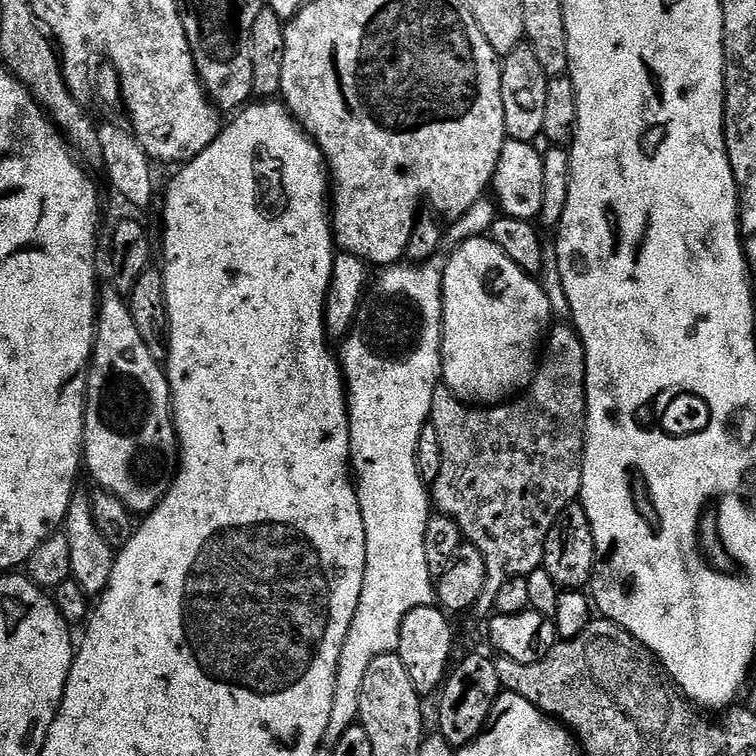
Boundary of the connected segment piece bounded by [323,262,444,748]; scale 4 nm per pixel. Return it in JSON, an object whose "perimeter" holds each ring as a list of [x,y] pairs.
{"perimeter":[[[401,262],[385,267],[381,271],[384,273],[371,281],[364,303],[356,312],[356,321],[348,335],[343,337],[344,353],[338,356],[348,397],[348,429],[352,435],[350,468],[354,473],[356,497],[360,500],[366,530],[366,570],[362,598],[358,598],[358,610],[350,630],[346,630],[346,642],[342,642],[342,654],[338,658],[334,710],[330,710],[330,726],[326,726],[325,747],[335,747],[342,734],[359,721],[362,678],[366,678],[370,662],[395,653],[398,634],[402,634],[402,618],[410,614],[410,610],[425,607],[434,596],[434,578],[426,566],[430,492],[418,474],[416,461],[418,438],[424,425],[429,423],[434,390],[442,380],[444,274],[434,265],[432,262]]]}

